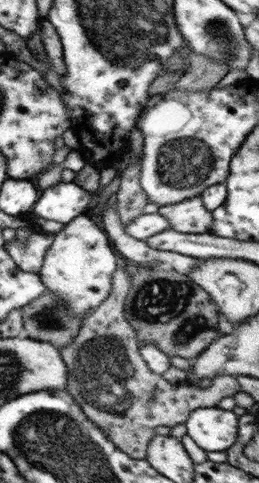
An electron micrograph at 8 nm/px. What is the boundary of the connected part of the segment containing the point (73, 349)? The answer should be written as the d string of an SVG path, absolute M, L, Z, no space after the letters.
M116 268L111 277L111 290L107 298L98 304L81 321L81 328L77 331L72 344L60 349L59 355L67 368L66 391L79 405L83 414L94 422L108 435L113 444L131 459L145 459L146 446L149 439L155 435L157 426L175 426L184 424L187 415L196 408L215 407L218 400L233 396L240 391L235 376L219 375L211 378L211 385L198 388L185 382L171 385L161 375L151 372L146 362L139 354L139 344L136 342L134 329L127 323L123 311L124 298L130 289L131 279L125 268Z

